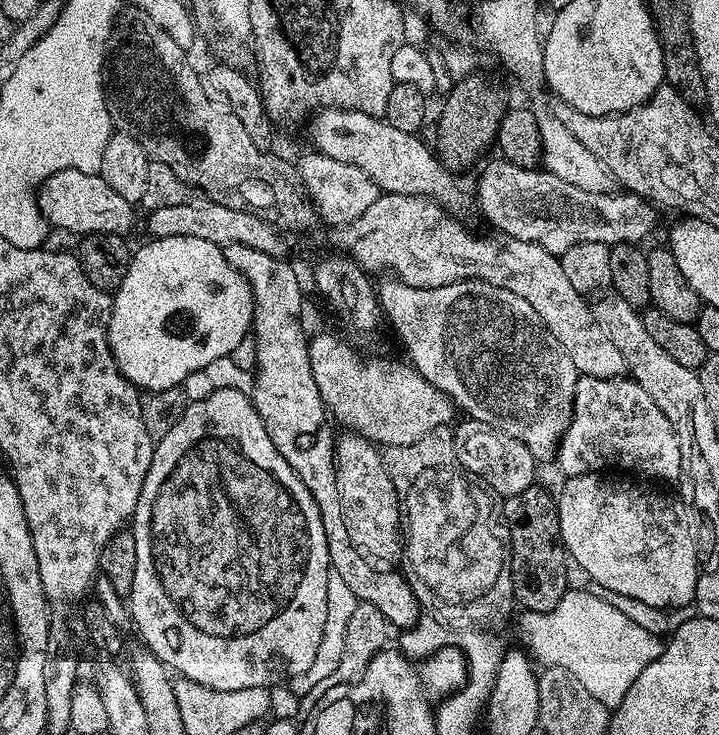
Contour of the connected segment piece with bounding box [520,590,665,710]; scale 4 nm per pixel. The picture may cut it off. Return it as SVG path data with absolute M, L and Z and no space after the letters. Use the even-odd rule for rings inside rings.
M569 591L564 603L549 612L523 613L524 621L520 624L520 636L524 639L523 647L530 653L533 661L550 668L570 670L598 702L614 710L626 698L626 690L634 686L634 678L662 654L665 641L650 630L642 630L626 614L619 612L603 596L592 592ZM556 632L556 637L551 636Z

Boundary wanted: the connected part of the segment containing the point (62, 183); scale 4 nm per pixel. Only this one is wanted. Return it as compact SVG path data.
M62 170L46 178L38 189L40 213L53 229L76 232L77 237L88 236L91 232L118 232L128 234L136 224L133 201L122 198L110 182L94 172Z

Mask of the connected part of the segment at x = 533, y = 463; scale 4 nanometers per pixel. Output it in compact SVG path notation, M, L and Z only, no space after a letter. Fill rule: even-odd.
M471 418L461 419L455 425L452 441L458 458L467 472L486 481L501 498L522 494L522 490L529 488L537 479L538 461L532 457L530 450L526 450L526 446L518 442L518 438L510 438L510 434L494 426Z

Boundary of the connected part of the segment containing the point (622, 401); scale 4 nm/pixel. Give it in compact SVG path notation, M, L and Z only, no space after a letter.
M580 376L576 382L576 393L572 399L572 418L565 428L563 436L560 438L560 446L556 450L554 457L555 463L560 463L560 468L564 471L565 477L586 475L588 473L603 473L603 468L621 468L621 473L634 474L630 472L641 472L644 476L653 476L656 480L672 480L679 481L680 463L682 462L682 454L678 446L678 438L676 431L672 428L672 423L666 418L666 414L662 414L662 410L658 410L658 402L654 402L654 398L650 398L650 394L646 390L642 390L642 386L638 386L636 381L631 378L613 378L610 376Z

